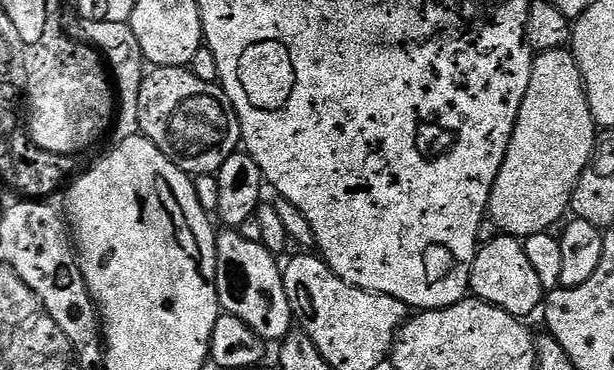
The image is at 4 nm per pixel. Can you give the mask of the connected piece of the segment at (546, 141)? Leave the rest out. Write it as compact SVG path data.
M570 49L540 53L532 61L529 88L525 92L525 100L521 100L517 124L513 128L501 172L497 172L497 180L491 189L490 221L495 221L502 233L520 240L534 234L546 234L554 222L562 223L563 213L568 213L577 180L591 163L591 155L595 152L595 130L597 123L587 103L587 90L583 87L583 77L575 63L574 54Z

